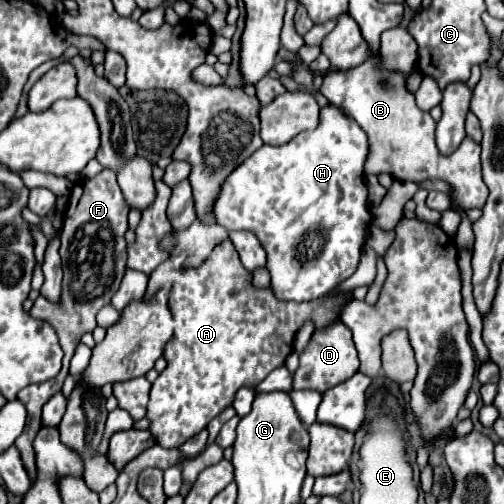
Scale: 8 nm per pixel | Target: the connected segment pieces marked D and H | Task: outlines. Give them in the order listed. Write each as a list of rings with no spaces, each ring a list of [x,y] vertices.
[[[336,322],[316,334],[312,334],[312,340],[308,348],[300,354],[300,366],[294,374],[294,390],[316,390],[326,392],[328,388],[344,382],[352,374],[358,372],[358,354],[352,342],[352,332],[342,324]]]
[[[328,104],[320,110],[320,124],[314,132],[302,132],[296,138],[292,138],[288,144],[282,144],[282,146],[264,144],[250,158],[246,158],[222,184],[220,196],[214,204],[216,224],[224,226],[226,230],[250,230],[258,236],[258,240],[262,242],[262,246],[268,254],[266,268],[272,274],[272,290],[274,290],[276,298],[294,300],[294,302],[308,302],[308,300],[314,300],[314,298],[334,290],[340,282],[344,282],[346,278],[350,278],[356,272],[356,266],[358,266],[360,254],[362,254],[362,246],[366,242],[366,230],[368,230],[370,220],[372,220],[372,214],[368,210],[368,188],[366,188],[366,182],[364,182],[366,158],[368,158],[368,136],[364,134],[364,130],[360,130],[360,126],[356,126],[356,122],[352,122],[352,118],[344,116],[342,110],[336,110],[336,106]]]

